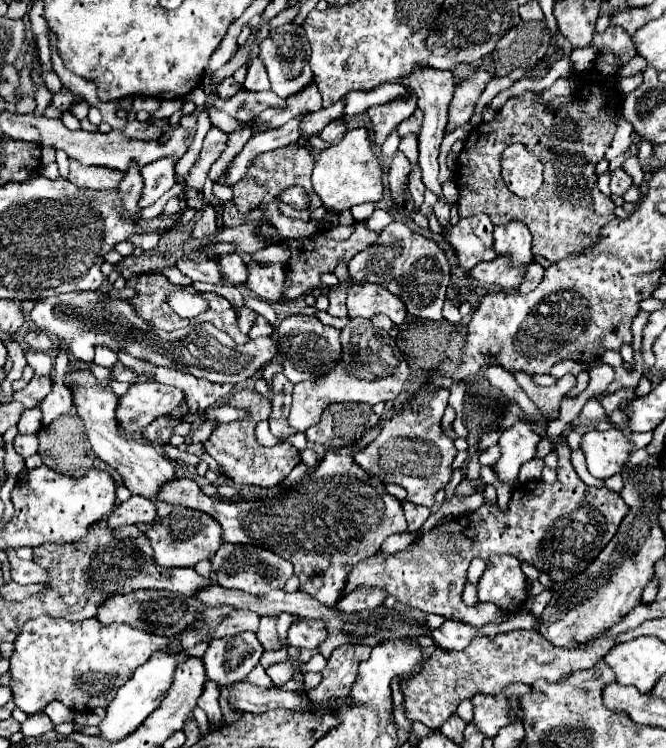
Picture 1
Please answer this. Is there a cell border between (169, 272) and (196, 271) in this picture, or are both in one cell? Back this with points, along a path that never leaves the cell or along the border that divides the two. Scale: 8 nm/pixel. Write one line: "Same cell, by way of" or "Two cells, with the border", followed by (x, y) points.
Two cells, with the border (176, 266), (180, 270), (180, 273), (182, 273), (182, 275), (189, 277), (193, 282)

